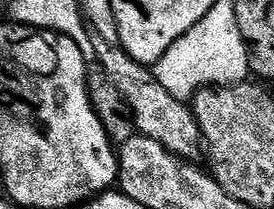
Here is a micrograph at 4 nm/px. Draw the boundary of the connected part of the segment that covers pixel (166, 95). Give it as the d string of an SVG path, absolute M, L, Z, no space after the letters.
M93 38L95 50L94 62L109 73L109 81L117 85L117 93L125 97L125 105L135 118L135 130L140 135L157 141L169 153L176 155L178 159L195 161L201 155L201 138L198 121L192 108L184 100L175 99L165 85L155 80L154 74L144 64L127 58L122 47L110 47L105 41Z

